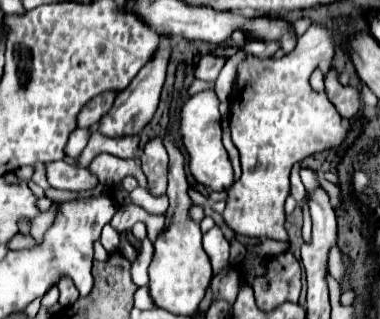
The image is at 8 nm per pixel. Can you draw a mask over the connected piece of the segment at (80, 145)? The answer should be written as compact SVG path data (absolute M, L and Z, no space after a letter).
M74 129L66 143L66 157L78 157L88 143L88 129Z

